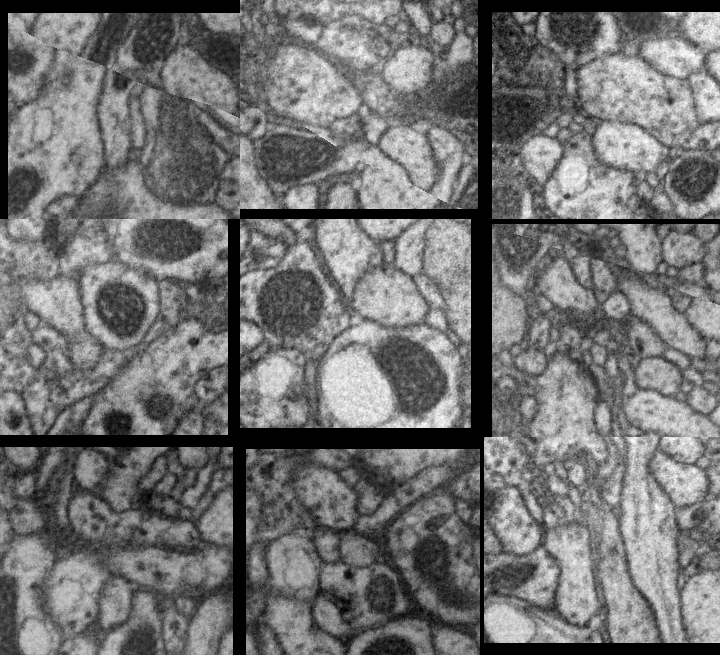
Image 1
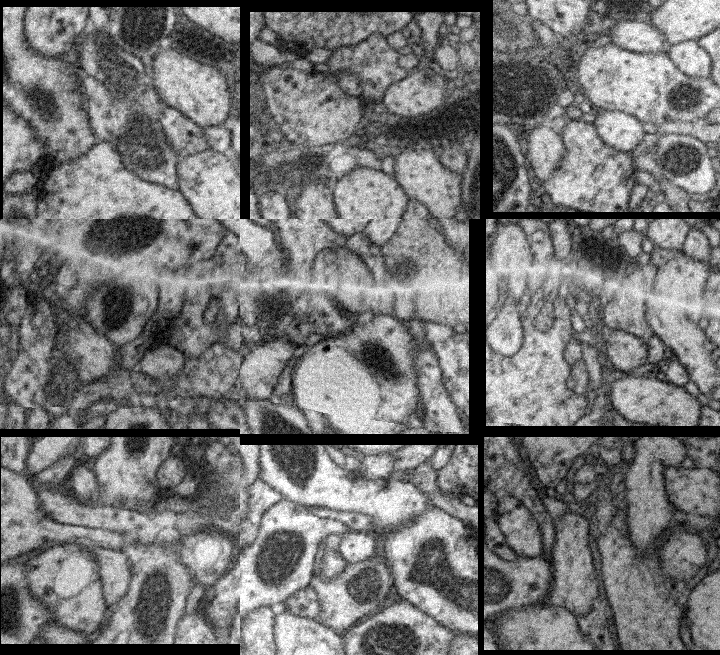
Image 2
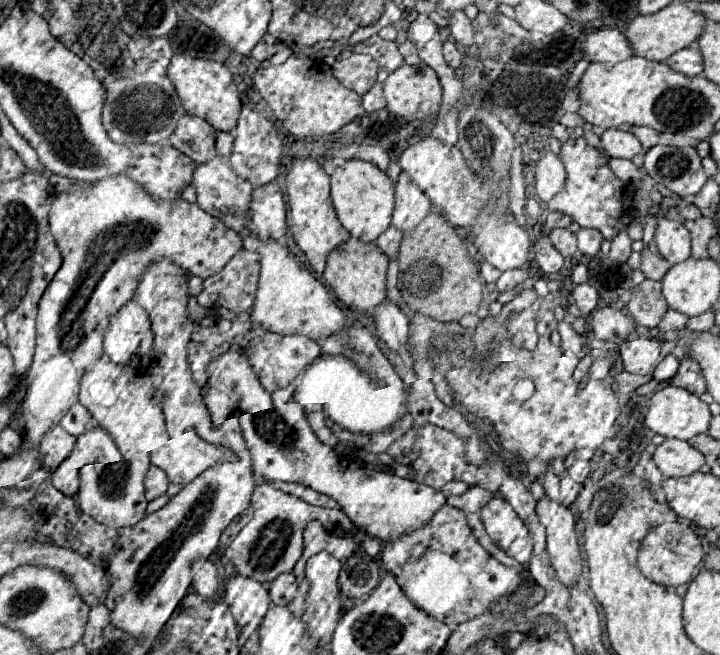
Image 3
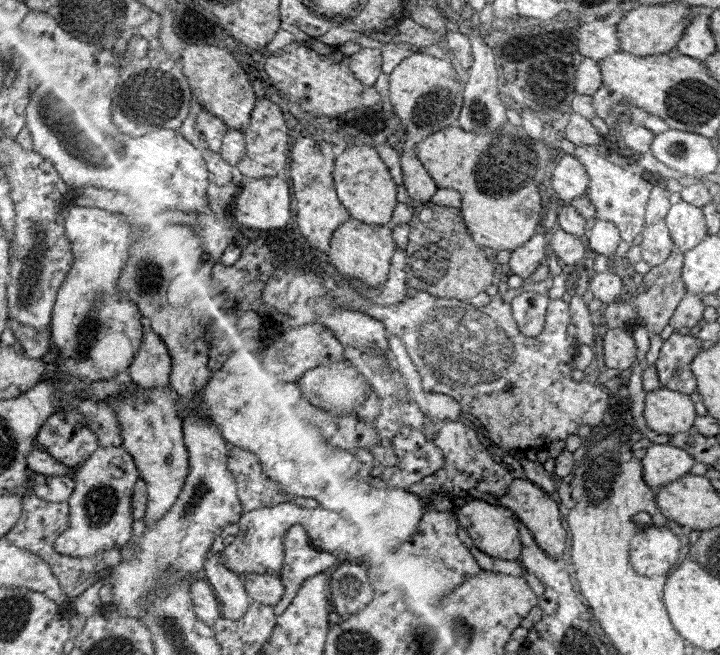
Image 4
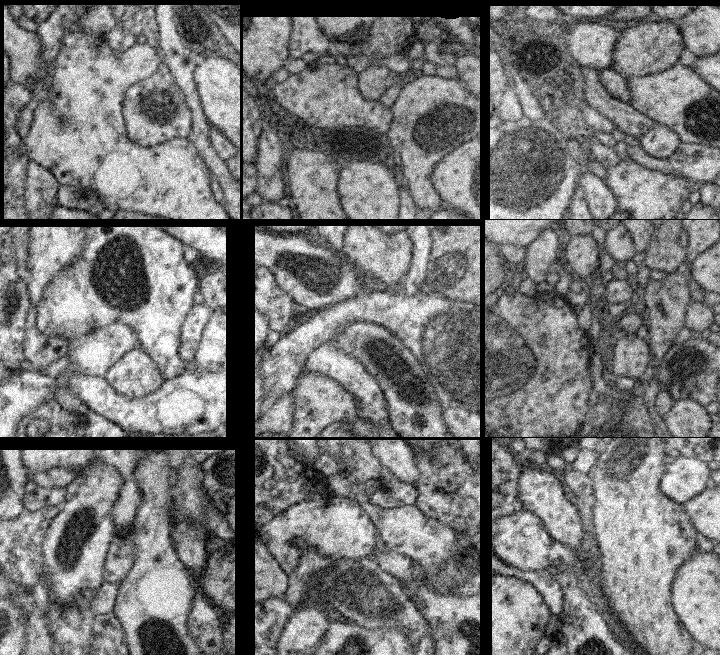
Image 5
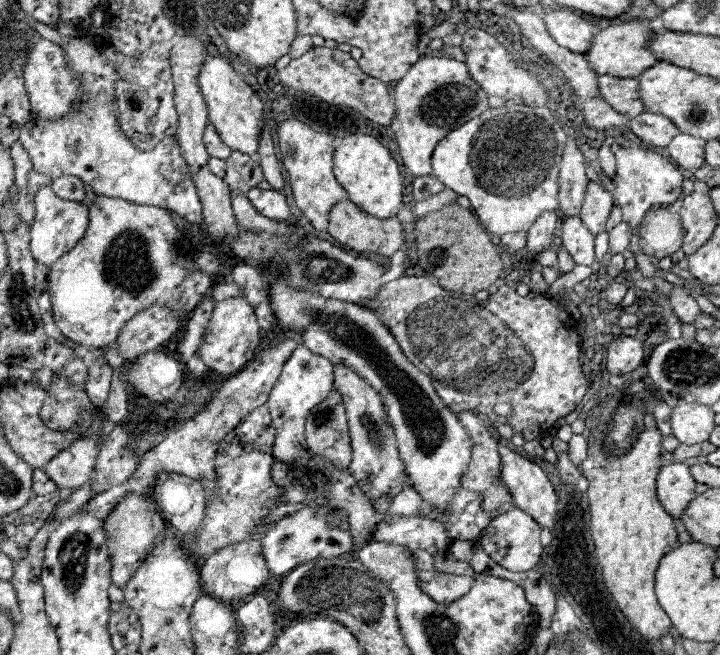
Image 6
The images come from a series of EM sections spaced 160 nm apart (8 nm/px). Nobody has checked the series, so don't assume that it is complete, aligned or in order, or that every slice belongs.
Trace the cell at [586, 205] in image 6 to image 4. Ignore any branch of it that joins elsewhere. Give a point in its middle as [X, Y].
[571, 181]

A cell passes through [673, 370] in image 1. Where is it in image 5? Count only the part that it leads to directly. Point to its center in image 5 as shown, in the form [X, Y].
[632, 357]

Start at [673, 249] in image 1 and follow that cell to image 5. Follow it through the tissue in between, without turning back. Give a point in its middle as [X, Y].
[704, 229]

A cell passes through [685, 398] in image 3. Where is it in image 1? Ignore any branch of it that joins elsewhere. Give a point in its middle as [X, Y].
[648, 411]

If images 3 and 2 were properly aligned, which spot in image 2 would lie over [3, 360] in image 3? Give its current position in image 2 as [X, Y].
[11, 349]

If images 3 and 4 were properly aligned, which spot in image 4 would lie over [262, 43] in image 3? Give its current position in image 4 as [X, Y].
[271, 34]

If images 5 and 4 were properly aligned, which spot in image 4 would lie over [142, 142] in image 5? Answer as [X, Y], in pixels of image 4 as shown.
[133, 132]

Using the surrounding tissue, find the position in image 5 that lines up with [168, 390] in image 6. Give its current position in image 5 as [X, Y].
[154, 398]

